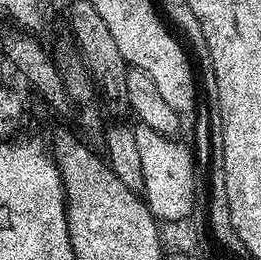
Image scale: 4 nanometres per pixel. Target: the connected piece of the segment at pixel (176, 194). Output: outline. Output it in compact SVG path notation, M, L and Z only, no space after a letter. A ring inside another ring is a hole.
M138 124L135 128L135 143L139 146L139 160L143 166L143 200L158 222L183 220L195 208L195 175L193 158L188 144L180 145L177 139L151 131L151 127Z

